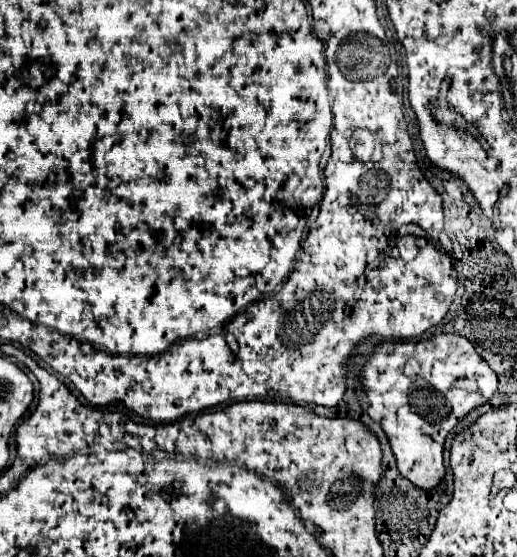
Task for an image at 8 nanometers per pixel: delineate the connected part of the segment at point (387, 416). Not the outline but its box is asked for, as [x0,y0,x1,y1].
[358,333,498,491]

